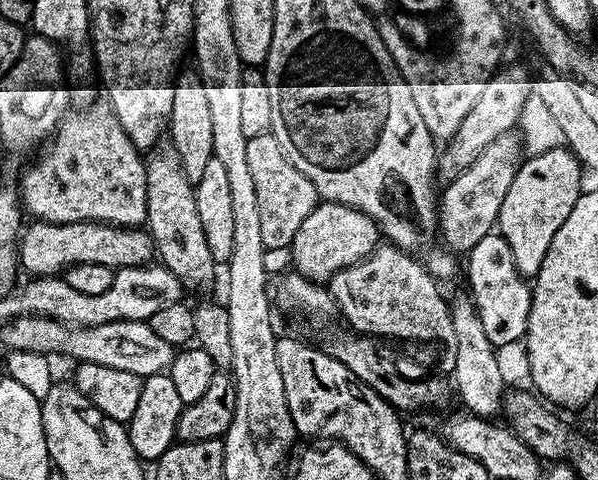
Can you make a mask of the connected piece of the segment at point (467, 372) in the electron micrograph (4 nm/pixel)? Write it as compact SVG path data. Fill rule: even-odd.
M471 298L452 299L452 320L454 321L454 337L458 337L458 357L454 357L454 369L450 373L454 391L460 394L467 410L473 415L481 417L496 417L502 411L506 386L498 370L496 348L493 347L490 337L482 330L482 321L476 312L476 306ZM456 382L456 387L455 383Z

